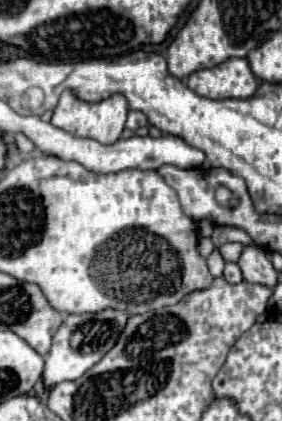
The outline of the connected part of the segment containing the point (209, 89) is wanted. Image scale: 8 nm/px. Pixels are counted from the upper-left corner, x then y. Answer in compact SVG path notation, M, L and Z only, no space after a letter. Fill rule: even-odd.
M228 59L216 67L192 73L186 85L208 99L248 99L256 93L258 81L248 67L248 59Z

